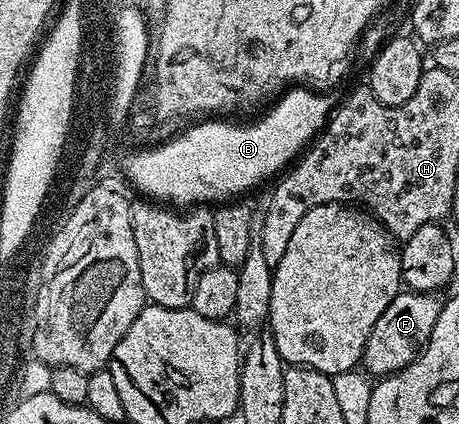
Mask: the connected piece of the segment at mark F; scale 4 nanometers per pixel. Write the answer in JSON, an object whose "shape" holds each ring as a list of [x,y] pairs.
{"shape":[[[411,290],[400,291],[394,302],[390,302],[390,306],[382,310],[382,318],[378,318],[367,338],[362,361],[363,371],[372,378],[392,376],[402,371],[410,361],[420,355],[420,349],[434,330],[434,322],[438,322],[441,307],[442,300],[439,295]]]}

